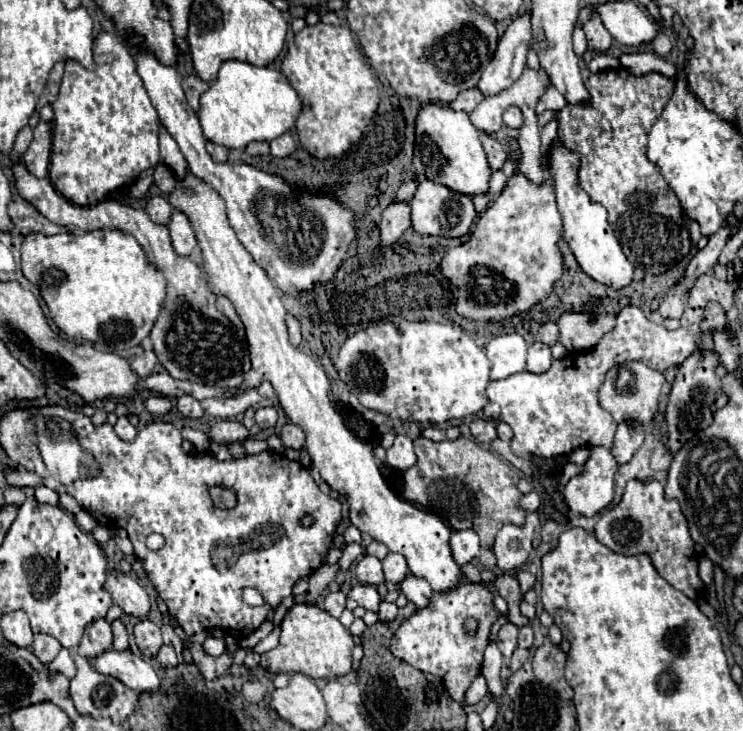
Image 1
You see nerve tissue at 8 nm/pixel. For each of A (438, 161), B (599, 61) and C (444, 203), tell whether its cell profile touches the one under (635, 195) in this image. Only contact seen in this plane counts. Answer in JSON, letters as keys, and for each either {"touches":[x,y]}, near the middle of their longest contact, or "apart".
{"A":"apart","B":{"touches":[604,70]},"C":"apart"}

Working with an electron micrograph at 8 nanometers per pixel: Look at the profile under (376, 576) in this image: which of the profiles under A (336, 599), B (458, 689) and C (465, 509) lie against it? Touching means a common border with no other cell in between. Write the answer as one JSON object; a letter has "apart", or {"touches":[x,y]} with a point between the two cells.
{"A":"apart","B":"apart","C":"apart"}

